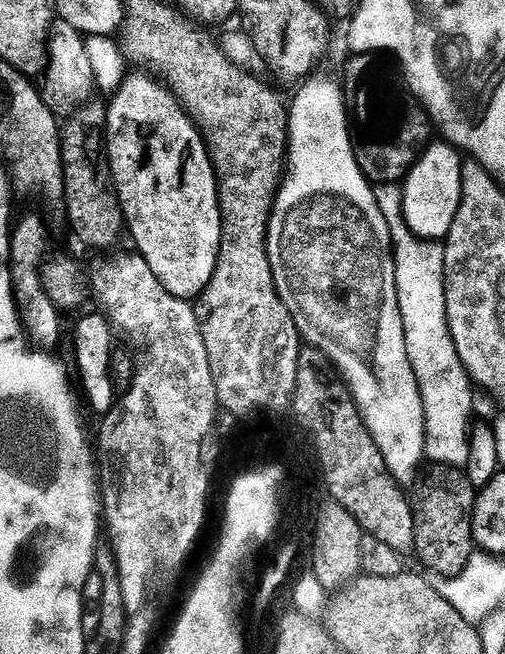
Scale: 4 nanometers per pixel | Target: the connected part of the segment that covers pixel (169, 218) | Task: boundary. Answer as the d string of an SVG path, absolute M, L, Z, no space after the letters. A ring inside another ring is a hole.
M133 74L126 75L120 88L110 96L106 104L106 115L108 114L108 144L112 147L112 153L108 156L108 164L112 167L110 180L114 185L115 195L119 200L120 209L123 212L123 223L126 225L126 232L132 235L132 240L136 243L136 246L134 246L135 251L149 263L151 270L153 270L158 278L158 282L162 284L166 291L176 296L178 300L188 302L191 301L191 296L192 299L199 297L200 293L206 290L206 286L210 282L210 278L214 274L216 263L218 262L218 254L220 253L220 204L219 198L216 195L216 176L212 169L210 158L206 157L204 160L204 212L198 212L198 214L192 216L192 212L194 212L196 208L194 208L192 204L188 204L190 196L186 196L186 192L178 188L178 186L182 186L182 184L178 182L178 178L180 178L180 162L185 160L186 153L188 153L184 149L184 146L192 140L196 127L192 124L192 120L187 113L182 109L179 101L159 79L153 78L148 74L138 75L142 76L133 76Z

